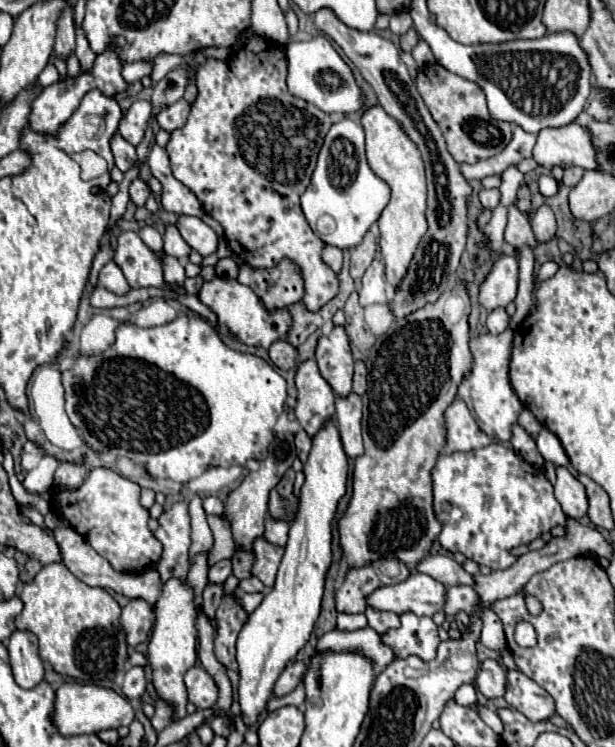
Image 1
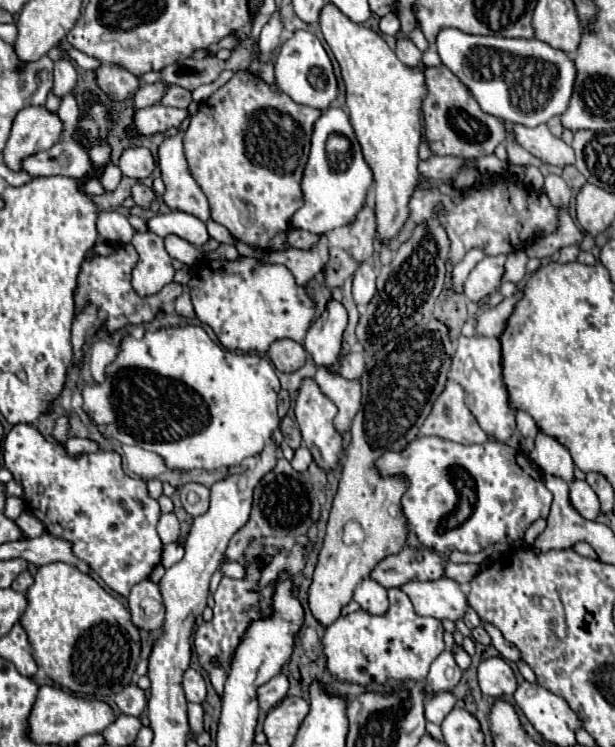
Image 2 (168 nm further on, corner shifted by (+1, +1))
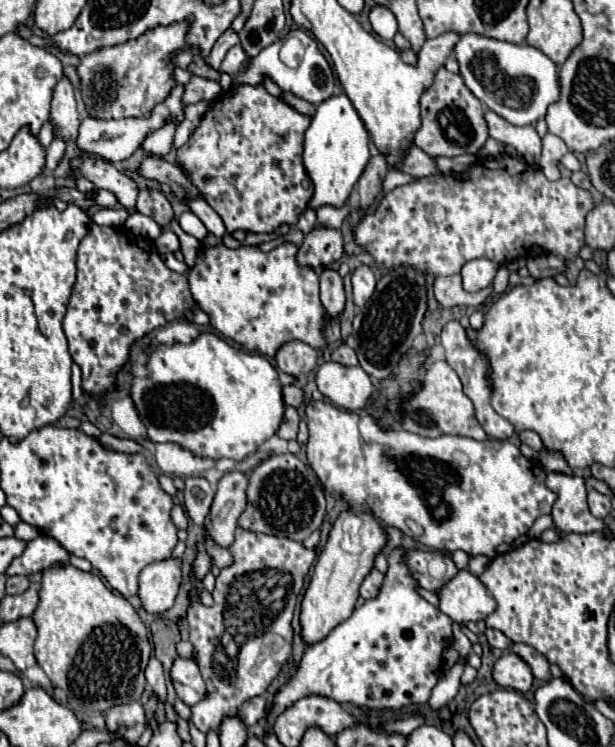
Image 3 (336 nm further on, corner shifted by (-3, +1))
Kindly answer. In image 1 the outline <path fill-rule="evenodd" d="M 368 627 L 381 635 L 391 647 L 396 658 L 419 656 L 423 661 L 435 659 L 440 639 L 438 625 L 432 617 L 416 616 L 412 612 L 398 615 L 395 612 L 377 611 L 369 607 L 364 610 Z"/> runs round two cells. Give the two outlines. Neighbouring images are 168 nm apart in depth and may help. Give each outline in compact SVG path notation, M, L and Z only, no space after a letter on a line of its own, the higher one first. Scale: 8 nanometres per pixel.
M369 607L364 610L368 627L380 635L387 634L388 630L400 628L400 615L395 612L377 611Z
M406 612L400 615L400 628L388 630L381 639L394 650L396 658L415 655L423 661L431 661L440 644L437 626L432 617Z

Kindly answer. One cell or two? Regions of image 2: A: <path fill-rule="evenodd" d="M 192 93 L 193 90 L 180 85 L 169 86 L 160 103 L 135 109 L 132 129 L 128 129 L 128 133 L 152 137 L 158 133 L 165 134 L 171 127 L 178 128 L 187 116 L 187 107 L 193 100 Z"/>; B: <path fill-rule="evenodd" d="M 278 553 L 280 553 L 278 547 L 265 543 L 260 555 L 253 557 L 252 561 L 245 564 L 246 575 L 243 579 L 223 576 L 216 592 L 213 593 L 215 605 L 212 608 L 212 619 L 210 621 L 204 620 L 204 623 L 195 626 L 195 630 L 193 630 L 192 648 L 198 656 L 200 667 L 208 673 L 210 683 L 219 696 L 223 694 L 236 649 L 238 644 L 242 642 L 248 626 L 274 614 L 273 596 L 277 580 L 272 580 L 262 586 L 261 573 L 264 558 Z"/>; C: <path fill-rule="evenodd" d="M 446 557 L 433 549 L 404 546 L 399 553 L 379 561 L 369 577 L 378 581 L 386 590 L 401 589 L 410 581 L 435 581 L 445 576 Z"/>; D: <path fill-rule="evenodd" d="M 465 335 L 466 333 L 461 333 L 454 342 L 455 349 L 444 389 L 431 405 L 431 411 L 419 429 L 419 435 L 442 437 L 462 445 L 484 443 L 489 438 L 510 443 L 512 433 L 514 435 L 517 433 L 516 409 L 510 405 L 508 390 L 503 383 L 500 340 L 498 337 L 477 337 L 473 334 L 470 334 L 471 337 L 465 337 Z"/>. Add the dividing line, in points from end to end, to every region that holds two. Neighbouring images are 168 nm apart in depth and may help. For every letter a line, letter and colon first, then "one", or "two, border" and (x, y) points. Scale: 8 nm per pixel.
A: two, border (160, 103), (173, 106), (186, 109)
B: one
C: one
D: two, border (448, 378), (452, 378), (461, 387), (464, 392), (465, 405), (477, 424), (489, 437)

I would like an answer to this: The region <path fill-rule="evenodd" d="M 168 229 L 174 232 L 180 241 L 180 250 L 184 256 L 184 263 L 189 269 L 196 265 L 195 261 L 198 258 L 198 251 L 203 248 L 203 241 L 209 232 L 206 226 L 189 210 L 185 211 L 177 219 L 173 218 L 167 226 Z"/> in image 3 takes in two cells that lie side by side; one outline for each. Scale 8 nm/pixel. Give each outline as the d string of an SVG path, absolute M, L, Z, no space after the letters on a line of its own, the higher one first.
M189 210L182 213L177 220L183 231L192 237L195 237L198 241L203 242L207 237L206 235L209 234L202 221L200 221L200 219Z
M176 218L171 220L167 228L173 231L178 237L178 241L180 241L180 250L184 256L184 263L186 263L189 269L192 269L192 267L196 265L195 261L196 258L198 258L198 251L204 247L203 242L198 241L195 237L185 233Z

